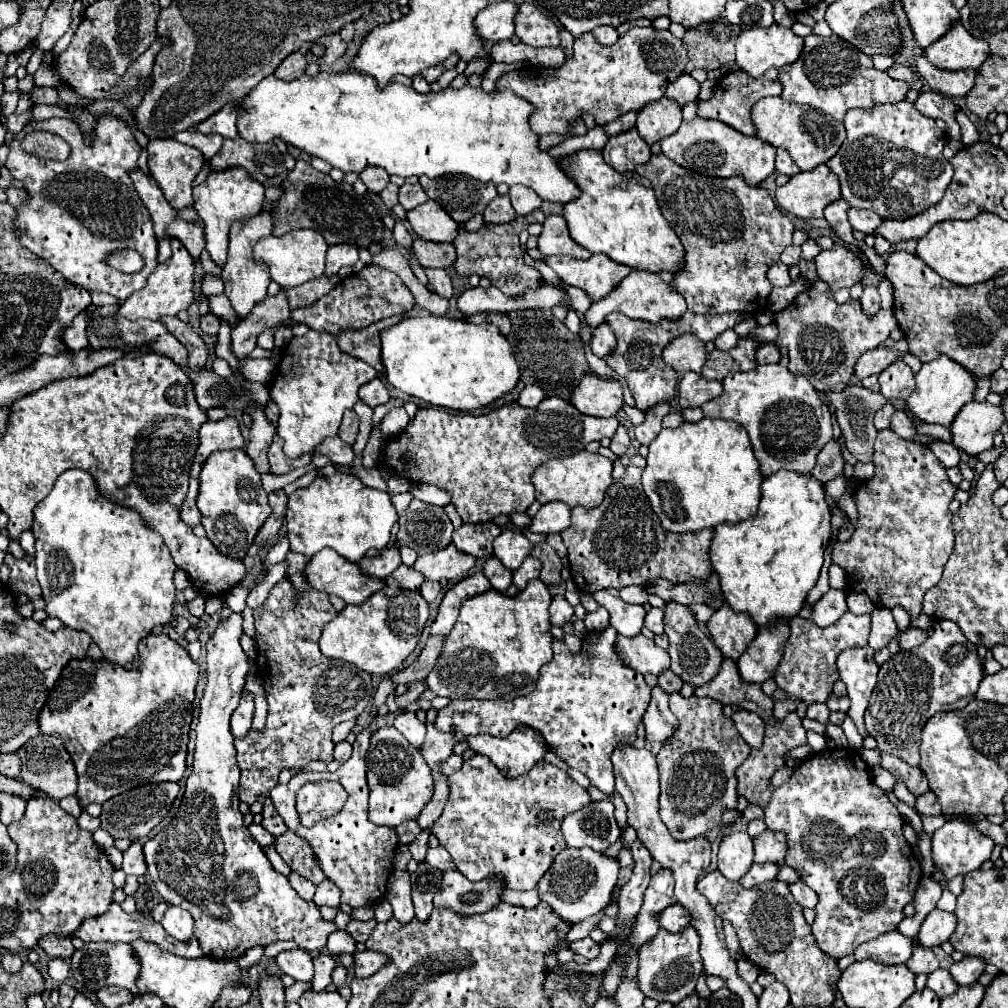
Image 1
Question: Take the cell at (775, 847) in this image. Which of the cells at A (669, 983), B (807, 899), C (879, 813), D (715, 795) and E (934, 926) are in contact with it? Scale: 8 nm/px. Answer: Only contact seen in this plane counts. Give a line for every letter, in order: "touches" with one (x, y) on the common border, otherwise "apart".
A: apart
B: apart
C: touches (786, 840)
D: apart
E: apart

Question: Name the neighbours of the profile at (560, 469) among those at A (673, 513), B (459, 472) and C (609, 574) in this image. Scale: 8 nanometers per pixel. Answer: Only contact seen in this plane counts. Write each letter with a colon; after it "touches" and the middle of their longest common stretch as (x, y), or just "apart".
A: apart
B: touches (545, 462)
C: touches (595, 506)

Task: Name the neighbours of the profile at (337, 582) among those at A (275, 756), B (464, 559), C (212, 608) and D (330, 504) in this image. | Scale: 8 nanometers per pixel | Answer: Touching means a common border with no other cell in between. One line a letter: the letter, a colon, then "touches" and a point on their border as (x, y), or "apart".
A: touches (320, 591)
B: apart
C: apart
D: touches (336, 552)

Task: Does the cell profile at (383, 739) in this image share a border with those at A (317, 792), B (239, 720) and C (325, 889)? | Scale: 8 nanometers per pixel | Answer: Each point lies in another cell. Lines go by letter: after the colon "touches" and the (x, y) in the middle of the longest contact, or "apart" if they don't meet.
A: apart
B: apart
C: apart

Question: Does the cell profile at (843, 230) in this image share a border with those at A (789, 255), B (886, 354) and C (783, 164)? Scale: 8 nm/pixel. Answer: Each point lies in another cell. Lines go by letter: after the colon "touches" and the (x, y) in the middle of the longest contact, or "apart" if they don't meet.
A: apart
B: apart
C: apart

